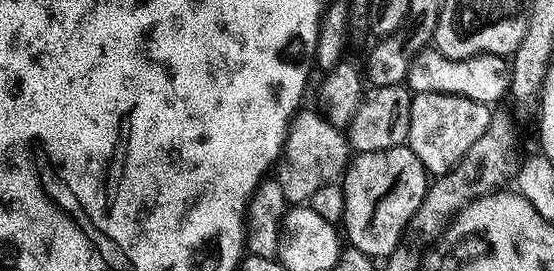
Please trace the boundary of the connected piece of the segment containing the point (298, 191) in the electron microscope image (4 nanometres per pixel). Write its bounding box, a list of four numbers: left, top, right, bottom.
[276,109,352,204]

